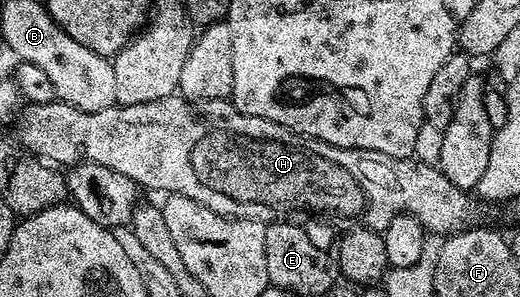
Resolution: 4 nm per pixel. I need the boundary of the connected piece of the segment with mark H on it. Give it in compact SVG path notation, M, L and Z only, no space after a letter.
M174 93L163 97L159 101L122 103L99 109L98 112L85 112L83 109L75 108L60 101L54 101L47 105L30 103L20 112L20 121L21 143L29 150L26 152L32 153L50 164L94 163L95 165L107 165L107 169L115 169L115 173L124 173L127 177L131 177L131 181L135 181L138 188L145 190L146 187L149 191L165 191L164 193L169 195L191 197L191 201L199 201L199 205L207 205L207 209L211 209L220 215L227 215L230 219L257 219L259 222L268 225L282 221L297 221L300 220L300 215L313 214L322 215L329 223L349 223L345 225L360 225L369 227L373 231L384 232L385 227L391 225L393 218L397 215L406 214L419 220L425 226L426 232L438 231L441 237L445 237L450 233L466 230L474 222L472 219L477 215L477 207L473 204L474 196L468 191L451 185L451 181L447 181L447 177L441 171L440 166L421 163L420 160L414 157L408 159L387 157L387 153L375 153L374 151L355 149L354 147L336 147L318 139L308 139L305 135L297 135L295 132L287 130L286 127L279 125L275 121L267 121L263 117L244 115L242 111L233 107L229 99L192 103L189 99L182 99L180 94Z

